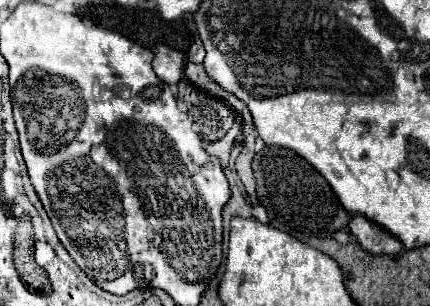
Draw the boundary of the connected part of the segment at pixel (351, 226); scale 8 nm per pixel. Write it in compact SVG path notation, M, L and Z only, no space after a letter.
M354 214L346 226L346 230L356 238L356 242L376 256L396 256L402 250L402 244L392 238L388 232L378 228L374 222L364 218L362 214Z

